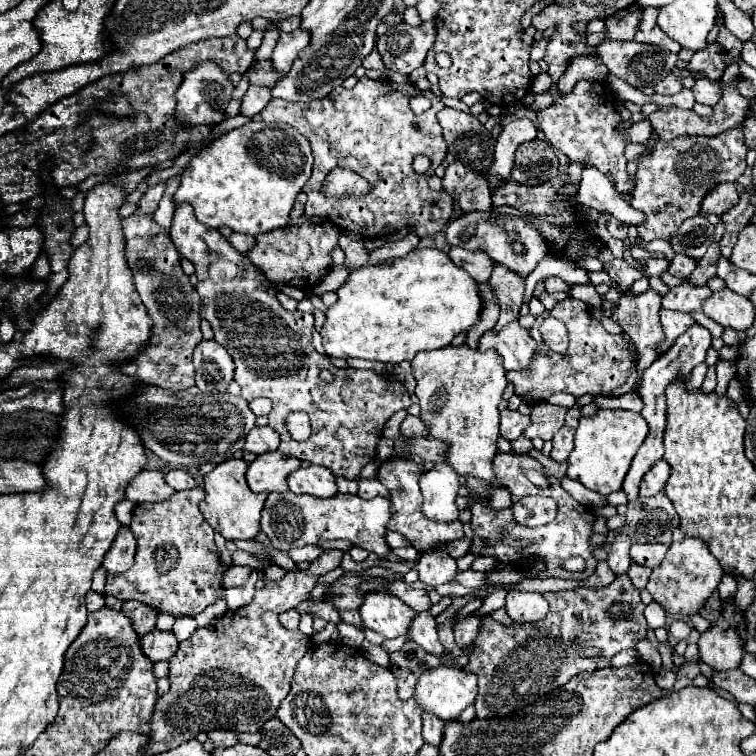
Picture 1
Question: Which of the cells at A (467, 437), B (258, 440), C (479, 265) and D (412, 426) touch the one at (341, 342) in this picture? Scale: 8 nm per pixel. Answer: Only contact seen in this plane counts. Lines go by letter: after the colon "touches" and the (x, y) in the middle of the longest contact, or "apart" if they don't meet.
A: touches (430, 351)
B: apart
C: touches (462, 268)
D: apart

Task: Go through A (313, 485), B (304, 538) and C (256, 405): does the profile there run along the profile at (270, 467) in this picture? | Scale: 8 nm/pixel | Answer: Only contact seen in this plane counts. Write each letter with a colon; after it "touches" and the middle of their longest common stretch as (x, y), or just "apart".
A: touches (289, 474)
B: touches (277, 491)
C: apart

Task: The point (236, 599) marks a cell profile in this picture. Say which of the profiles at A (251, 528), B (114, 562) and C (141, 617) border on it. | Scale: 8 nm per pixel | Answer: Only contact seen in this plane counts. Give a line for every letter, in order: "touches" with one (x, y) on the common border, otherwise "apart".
A: apart
B: apart
C: apart

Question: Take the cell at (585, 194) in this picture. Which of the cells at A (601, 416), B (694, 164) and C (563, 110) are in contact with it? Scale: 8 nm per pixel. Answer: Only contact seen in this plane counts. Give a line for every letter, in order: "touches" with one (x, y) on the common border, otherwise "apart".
A: apart
B: touches (639, 210)
C: touches (596, 168)

